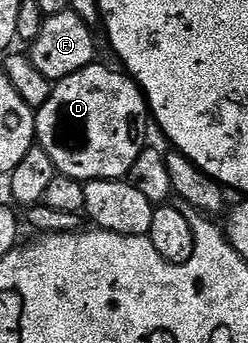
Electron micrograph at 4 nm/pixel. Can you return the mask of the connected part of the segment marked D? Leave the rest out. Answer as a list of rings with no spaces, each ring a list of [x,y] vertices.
[[[100,62],[88,64],[83,70],[54,83],[51,98],[47,98],[45,105],[36,109],[35,140],[40,148],[51,154],[51,162],[55,162],[60,175],[82,182],[123,180],[128,177],[131,166],[135,166],[135,158],[139,158],[141,151],[147,147],[146,141],[141,139],[145,136],[145,127],[151,124],[142,97],[136,91],[133,93],[132,88],[135,88],[134,81],[124,71],[112,72]]]

